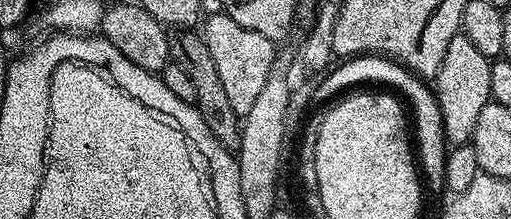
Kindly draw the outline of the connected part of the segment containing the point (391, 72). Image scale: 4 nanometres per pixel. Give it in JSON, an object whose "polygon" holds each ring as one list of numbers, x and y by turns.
{"polygon":[[358,55,339,65,341,65,339,68,334,67,327,75,324,75,319,80,321,82,313,92,314,102,323,104,329,99,329,101,332,101,342,92,358,87,355,85,365,82,373,81,389,85,386,87,399,93,406,100,410,111,411,108,413,110,413,112,411,111,411,116,413,119,415,150,426,187,428,184,431,189,442,191,444,189,445,160,447,159,449,143,445,136,443,121,441,120,441,108,430,85,415,74,414,71,408,70,401,62,384,55]]}

